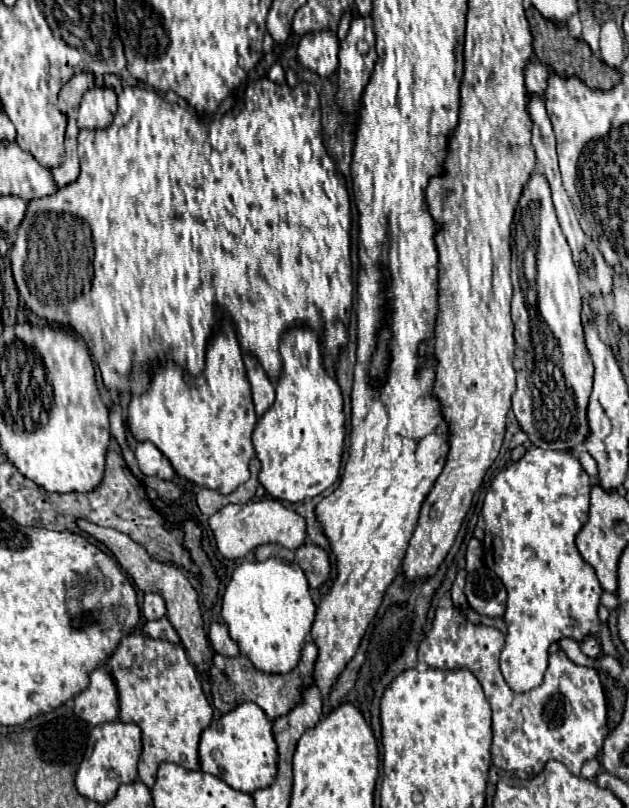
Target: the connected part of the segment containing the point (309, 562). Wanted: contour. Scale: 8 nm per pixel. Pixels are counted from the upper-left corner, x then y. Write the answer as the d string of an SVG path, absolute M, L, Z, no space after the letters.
M304 544L294 552L294 562L304 570L310 588L320 588L330 578L330 558L324 548Z

